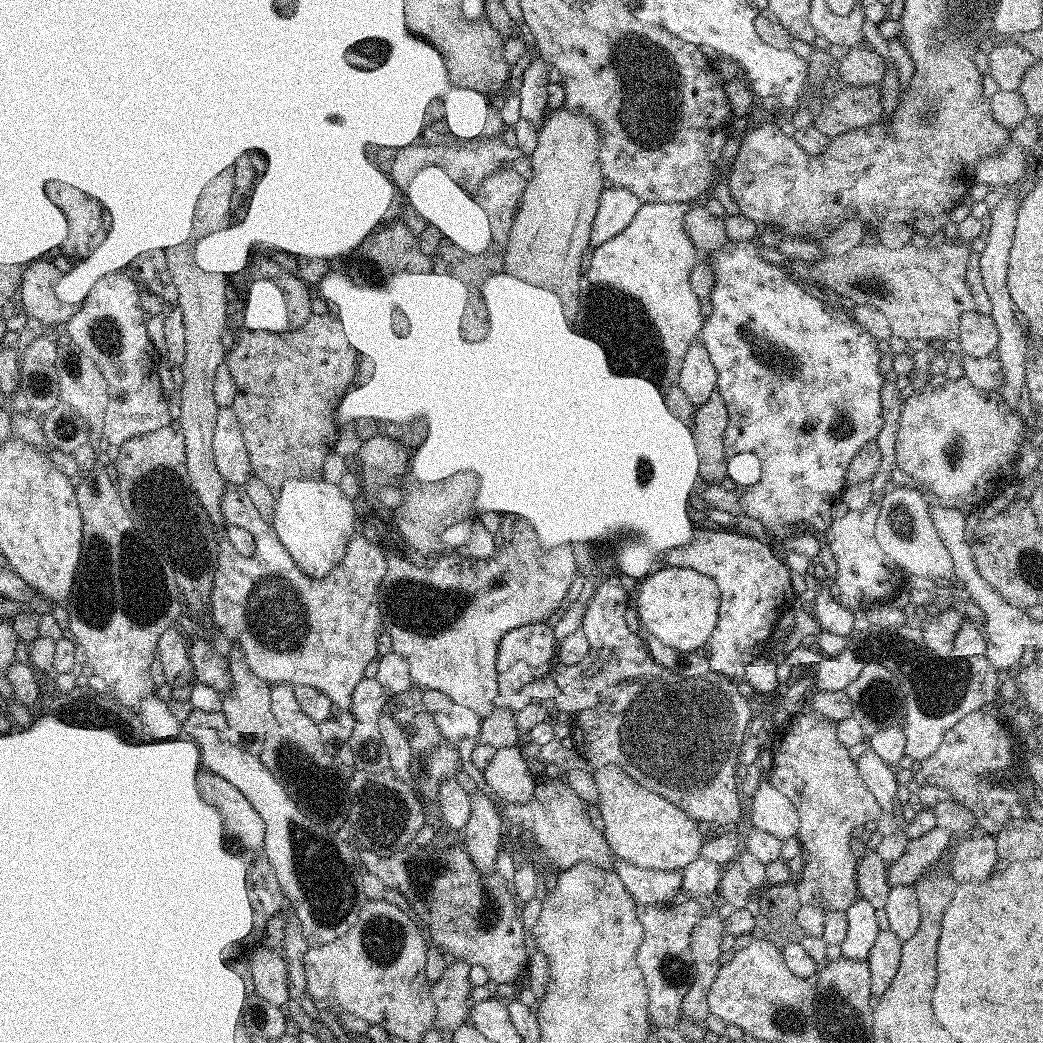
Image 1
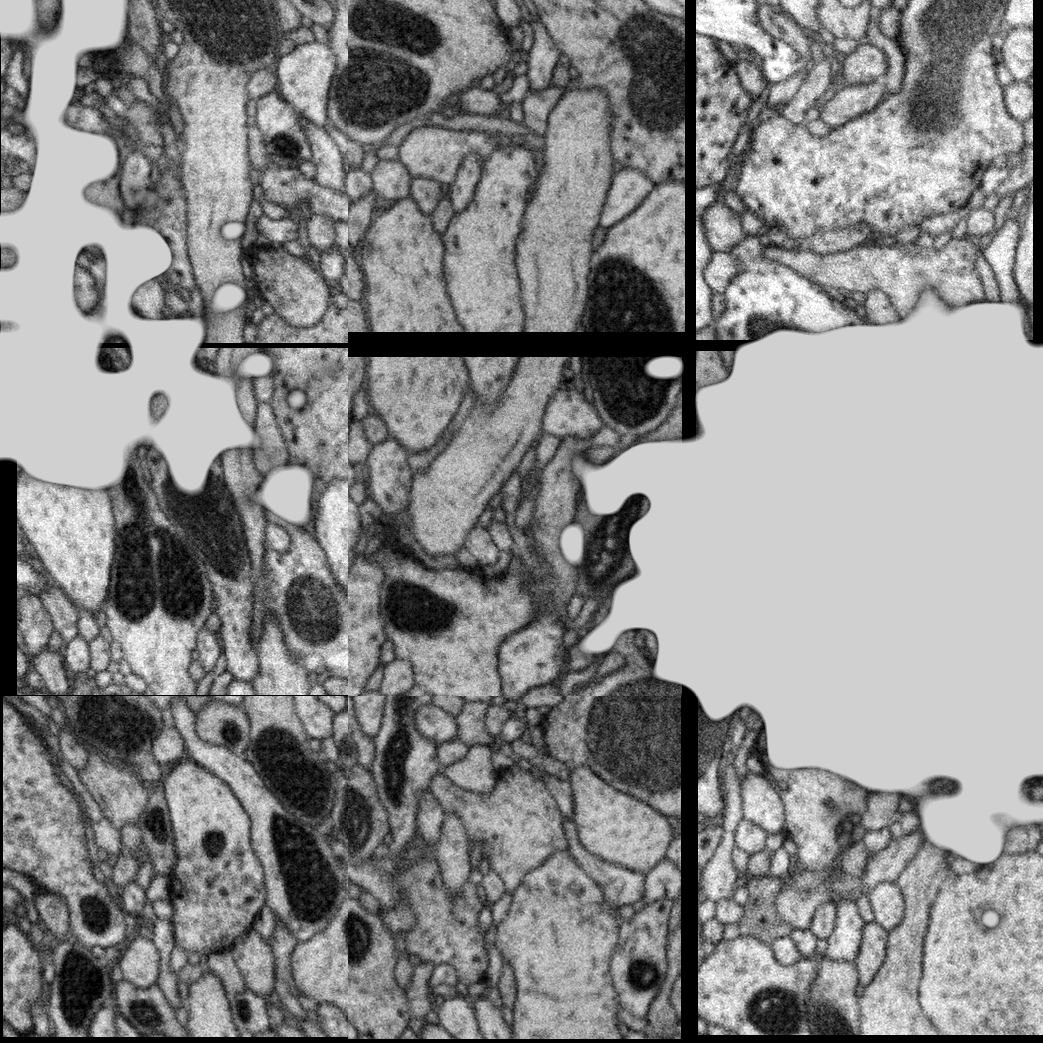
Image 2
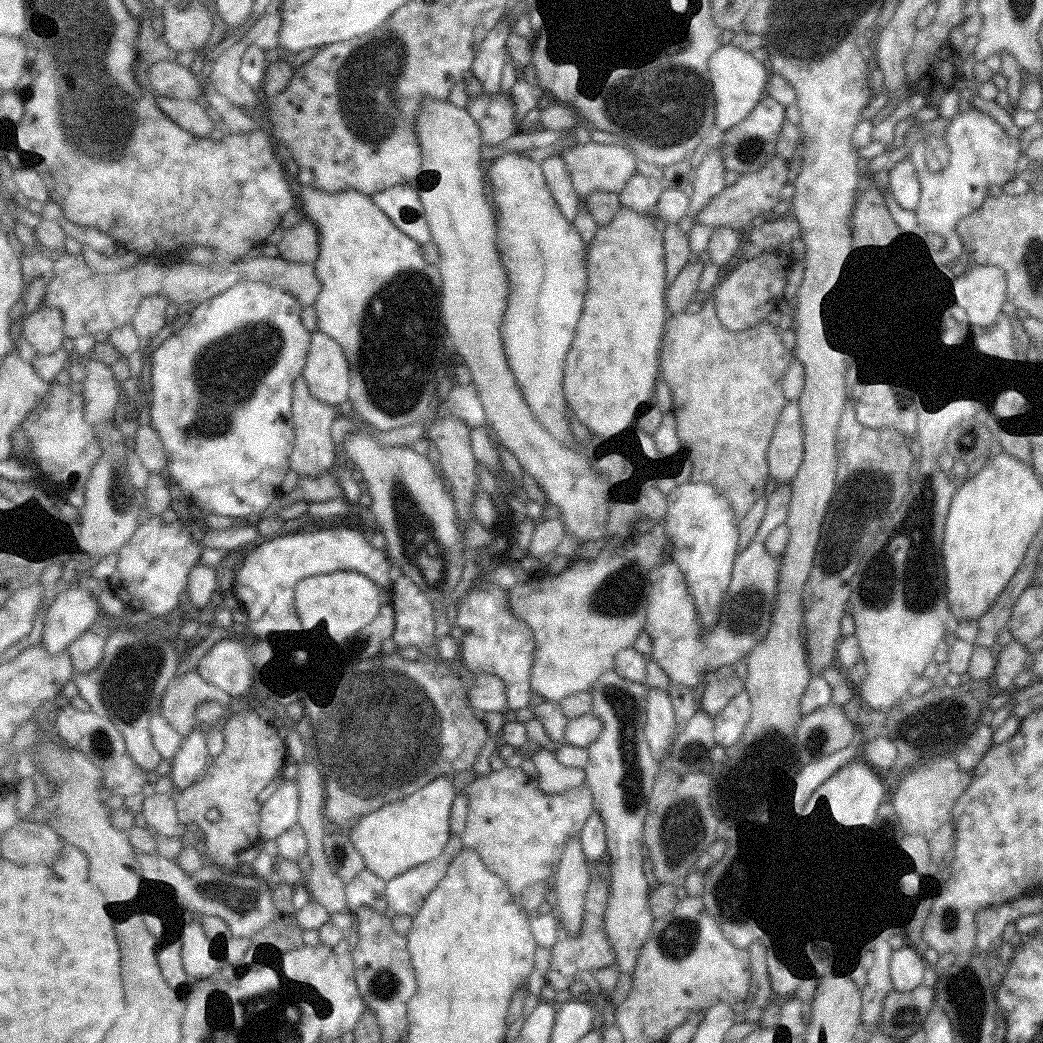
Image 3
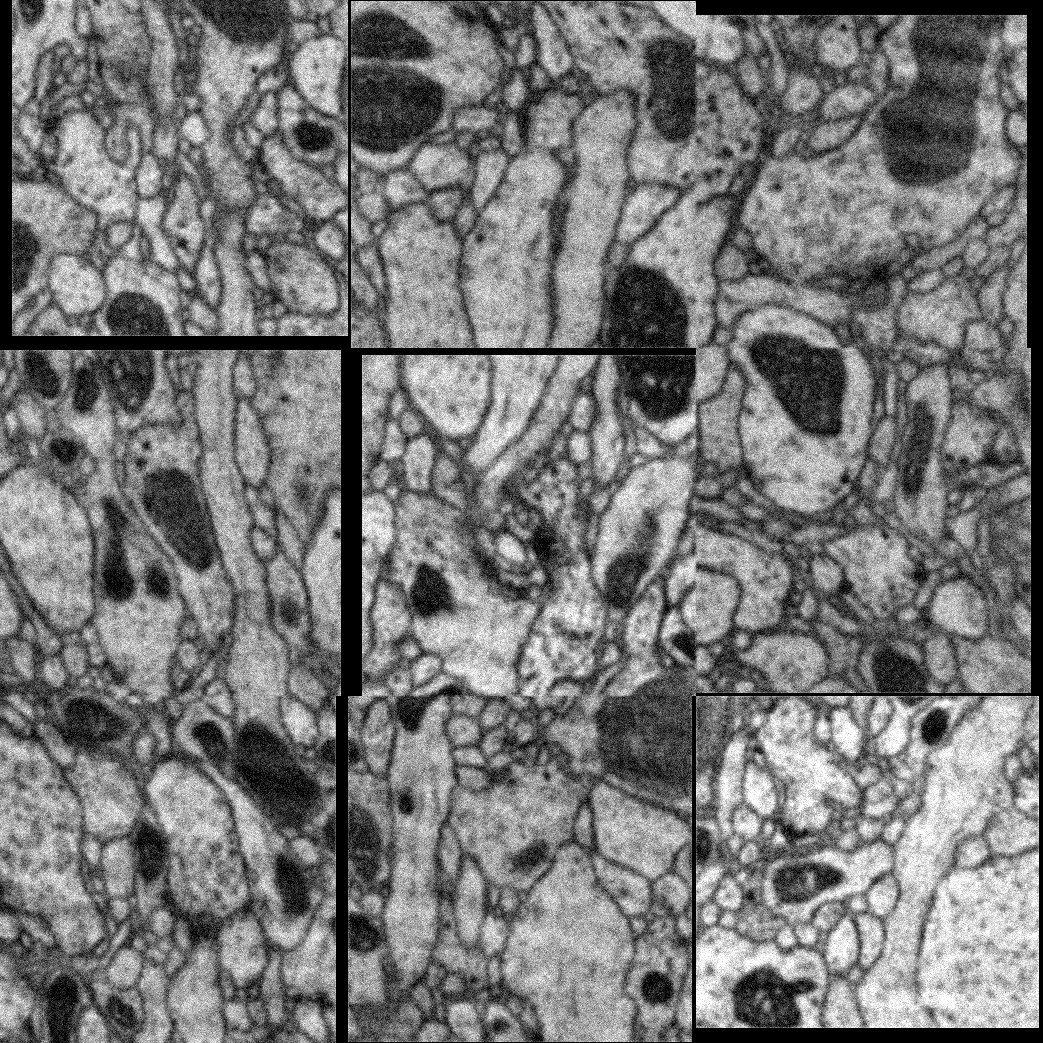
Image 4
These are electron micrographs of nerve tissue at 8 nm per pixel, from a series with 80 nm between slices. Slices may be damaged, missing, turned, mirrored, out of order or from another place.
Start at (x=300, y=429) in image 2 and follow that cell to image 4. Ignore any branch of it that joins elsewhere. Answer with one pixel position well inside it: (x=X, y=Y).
(x=312, y=389)

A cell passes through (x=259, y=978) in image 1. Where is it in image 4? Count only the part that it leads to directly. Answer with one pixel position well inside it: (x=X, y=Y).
(x=242, y=948)

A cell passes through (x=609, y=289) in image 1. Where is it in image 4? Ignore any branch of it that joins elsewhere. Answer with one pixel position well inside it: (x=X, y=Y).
(x=674, y=293)

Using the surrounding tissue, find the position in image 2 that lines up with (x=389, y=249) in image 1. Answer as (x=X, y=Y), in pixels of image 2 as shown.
(x=397, y=231)

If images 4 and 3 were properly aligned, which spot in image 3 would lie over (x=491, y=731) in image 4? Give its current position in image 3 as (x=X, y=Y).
(x=547, y=733)

